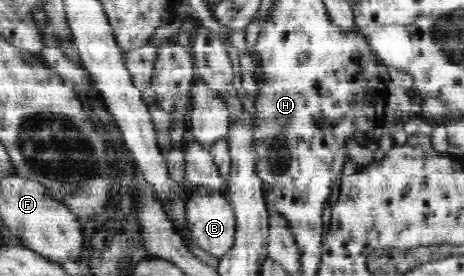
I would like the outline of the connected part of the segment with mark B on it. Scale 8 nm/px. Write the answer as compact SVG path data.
M221 194L195 195L185 204L185 219L192 241L220 258L235 245L236 214Z

